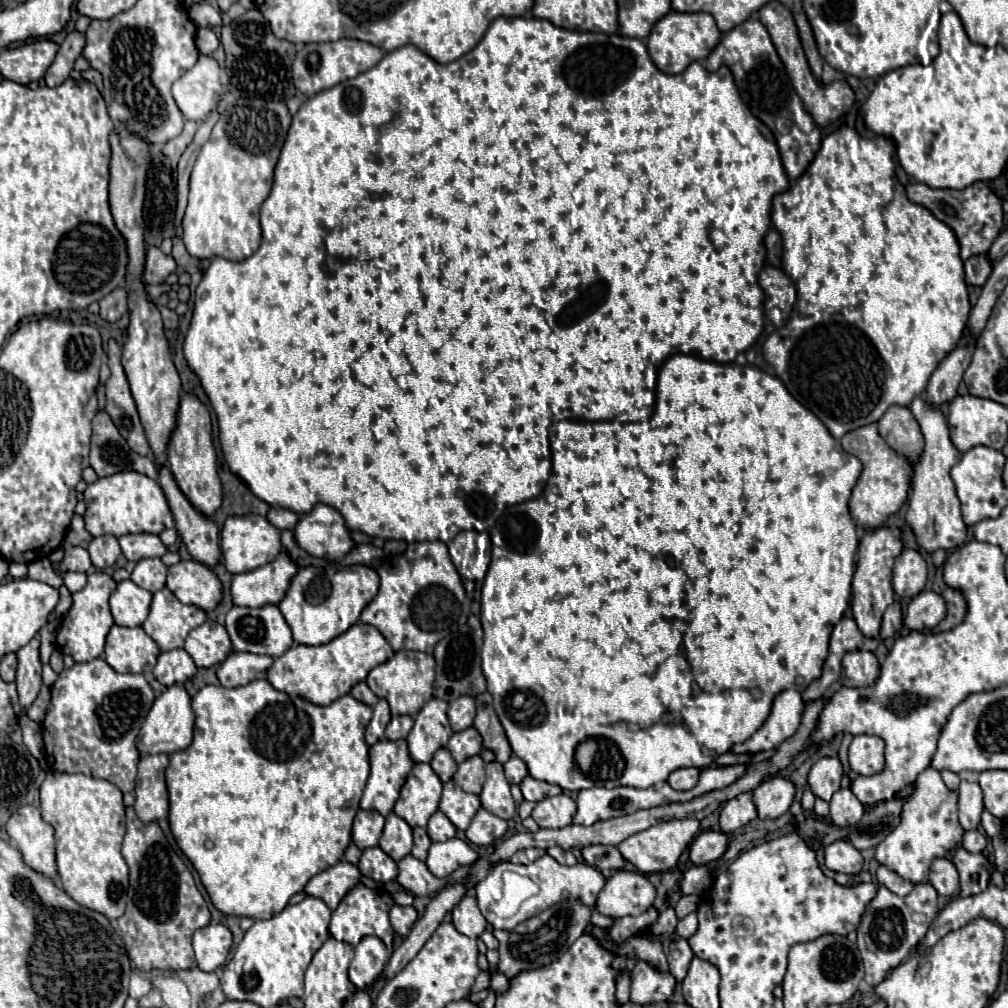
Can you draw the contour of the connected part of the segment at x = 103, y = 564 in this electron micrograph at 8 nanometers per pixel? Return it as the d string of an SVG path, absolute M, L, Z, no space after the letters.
M98 536L98 538L92 538L90 546L88 546L88 552L90 552L90 558L92 558L92 564L100 570L106 570L106 568L112 568L114 562L118 560L118 556L122 554L120 550L120 544L114 536Z

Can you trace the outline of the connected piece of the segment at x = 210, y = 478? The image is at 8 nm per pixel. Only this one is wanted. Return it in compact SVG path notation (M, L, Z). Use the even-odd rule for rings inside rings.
M184 396L178 408L178 424L170 436L168 444L168 468L182 490L182 494L188 498L188 502L202 512L204 516L212 518L214 512L222 504L222 484L216 472L216 452L212 444L212 424L210 414L204 408L204 404L196 396Z

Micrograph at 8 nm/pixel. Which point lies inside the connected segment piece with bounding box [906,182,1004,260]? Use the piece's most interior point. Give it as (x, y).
(974, 214)

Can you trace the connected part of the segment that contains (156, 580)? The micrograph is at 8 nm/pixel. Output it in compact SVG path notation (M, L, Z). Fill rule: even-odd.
M160 558L140 560L140 562L136 562L136 568L132 572L132 582L154 594L154 592L162 590L166 584L166 570L168 568L162 564Z

